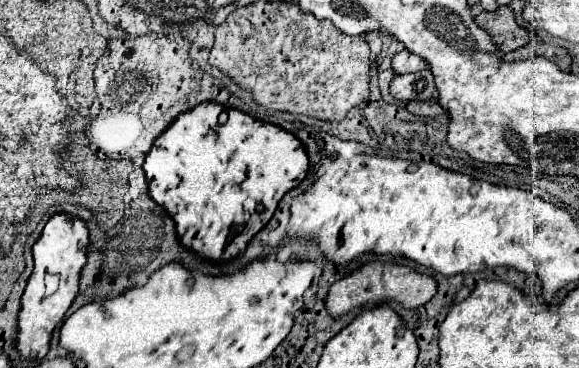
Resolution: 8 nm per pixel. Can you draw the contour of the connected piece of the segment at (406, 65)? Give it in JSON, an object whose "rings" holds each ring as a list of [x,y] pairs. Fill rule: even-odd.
{"rings":[[[404,49],[404,51],[400,51],[392,57],[392,67],[398,75],[404,75],[404,73],[414,73],[414,71],[428,69],[428,63],[422,57],[418,57],[418,55],[410,53],[408,49]]]}

